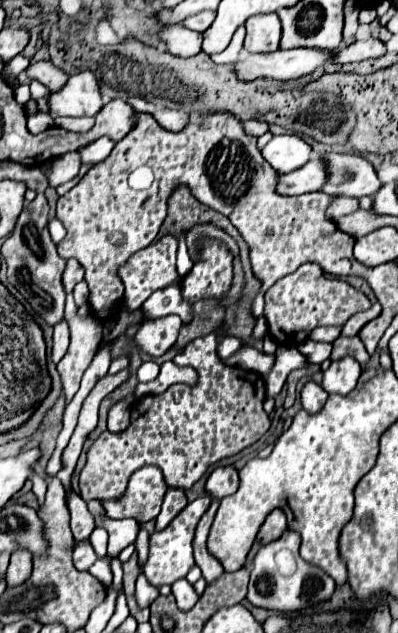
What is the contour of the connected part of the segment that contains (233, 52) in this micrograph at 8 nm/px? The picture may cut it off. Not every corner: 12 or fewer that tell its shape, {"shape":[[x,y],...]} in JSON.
{"shape":[[245,25],[233,35],[228,47],[211,55],[216,64],[235,62],[243,47]]}

